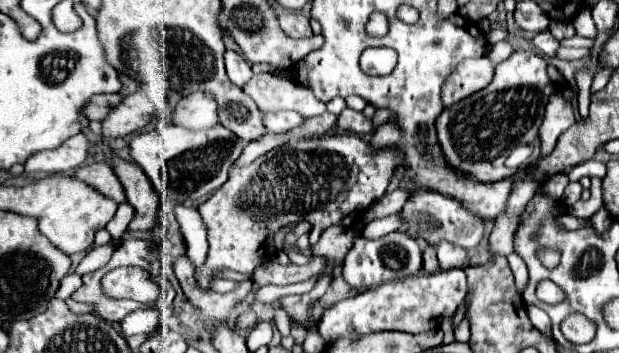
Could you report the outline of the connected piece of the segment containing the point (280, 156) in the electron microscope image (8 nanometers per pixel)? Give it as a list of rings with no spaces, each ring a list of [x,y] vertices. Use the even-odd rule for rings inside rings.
[[[344,133],[344,135],[320,135],[312,139],[292,141],[264,153],[248,167],[236,167],[234,171],[230,171],[228,181],[222,187],[218,187],[218,191],[212,197],[208,197],[202,205],[198,205],[198,213],[202,215],[202,221],[208,227],[208,245],[210,245],[204,269],[198,271],[198,281],[202,283],[202,287],[208,287],[208,281],[210,277],[214,277],[214,271],[222,267],[246,275],[254,273],[260,261],[272,257],[270,239],[274,237],[274,233],[302,219],[312,225],[310,229],[312,245],[330,225],[344,225],[344,227],[352,225],[374,201],[378,201],[385,194],[394,167],[398,165],[400,161],[396,161],[394,147],[374,151],[358,135]]]

